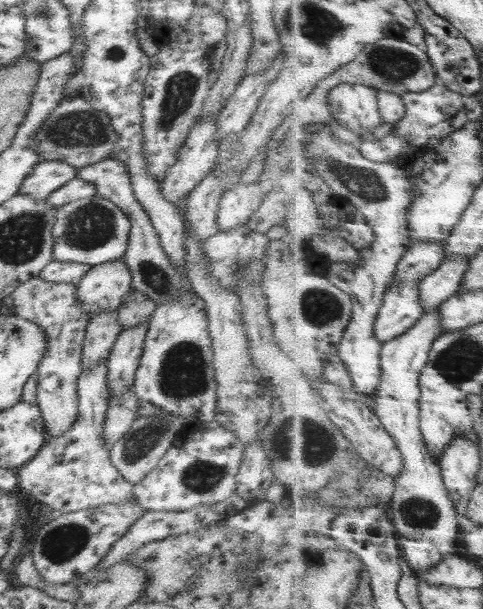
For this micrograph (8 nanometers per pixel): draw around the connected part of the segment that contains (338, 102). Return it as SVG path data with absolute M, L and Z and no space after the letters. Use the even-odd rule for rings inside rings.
M339 85L330 95L334 118L341 126L361 137L364 131L376 131L385 122L380 112L378 93L367 85Z

